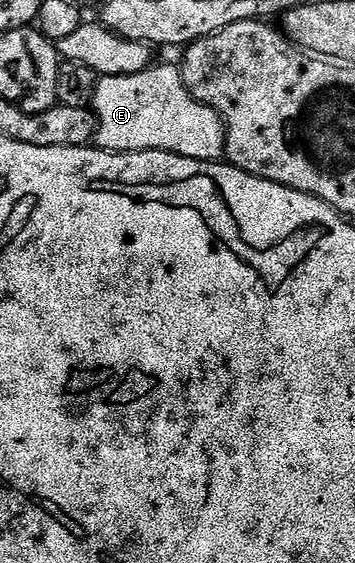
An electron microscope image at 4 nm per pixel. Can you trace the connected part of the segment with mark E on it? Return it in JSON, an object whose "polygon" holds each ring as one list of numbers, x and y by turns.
{"polygon":[[154,63,149,68,144,69,142,73,135,75,123,75,122,77,101,77,97,82,95,99,91,106,97,120,97,136,95,138,96,148,108,149,110,153,138,153,141,149,162,149,168,153,177,153,181,157,190,157,196,161,216,161,220,162,225,155,225,124,221,122,221,116,211,107,199,103,187,91,187,87,181,78,180,68,176,64,160,65]]}

